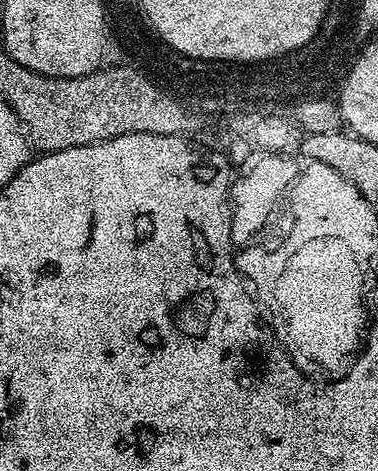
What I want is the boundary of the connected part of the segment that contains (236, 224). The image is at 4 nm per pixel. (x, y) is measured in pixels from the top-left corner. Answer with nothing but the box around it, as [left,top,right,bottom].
[229,153,299,248]

